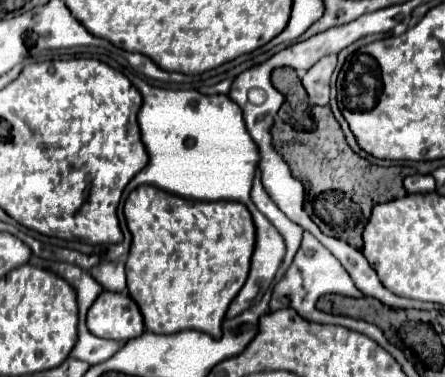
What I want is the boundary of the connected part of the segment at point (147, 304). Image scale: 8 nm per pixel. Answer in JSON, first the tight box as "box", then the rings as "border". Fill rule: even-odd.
{"box":[125,186,255,338],"border":[[[139,186],[125,200],[125,218],[133,234],[127,260],[127,290],[139,304],[147,330],[173,334],[179,330],[201,330],[221,338],[221,324],[231,300],[243,288],[255,248],[255,224],[241,202],[195,202],[169,194],[155,186]]]}

